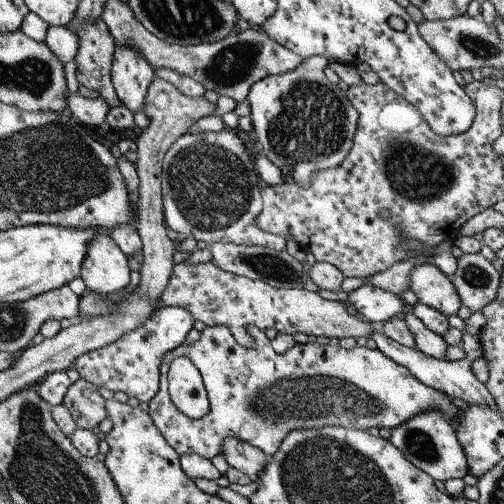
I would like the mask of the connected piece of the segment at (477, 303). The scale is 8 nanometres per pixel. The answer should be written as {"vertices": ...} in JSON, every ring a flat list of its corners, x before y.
{"vertices":[[481,253,463,254,457,258,457,270,453,275,462,305,472,312,483,308,497,295,501,274]]}

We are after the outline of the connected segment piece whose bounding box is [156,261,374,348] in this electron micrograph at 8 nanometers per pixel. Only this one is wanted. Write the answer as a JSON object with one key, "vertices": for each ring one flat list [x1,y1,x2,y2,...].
{"vertices":[[181,261,173,266,169,283,157,300,156,309,168,306,186,309,194,320,204,322,207,327,222,325,229,328,234,339,247,348,257,347,253,334,249,332,251,325,263,331,276,328,284,334,302,332,308,336,339,339,350,336,368,339,374,331,368,322,358,321,346,303,324,299,318,291,277,289,266,281,222,270,212,261,197,264]]}

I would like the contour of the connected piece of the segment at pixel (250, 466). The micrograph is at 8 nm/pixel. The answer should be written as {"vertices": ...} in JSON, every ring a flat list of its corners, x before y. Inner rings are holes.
{"vertices":[[234,435,225,438,221,446,221,455,230,467,246,473,252,482,256,482,270,459,263,450,252,446,250,443,242,442]]}

